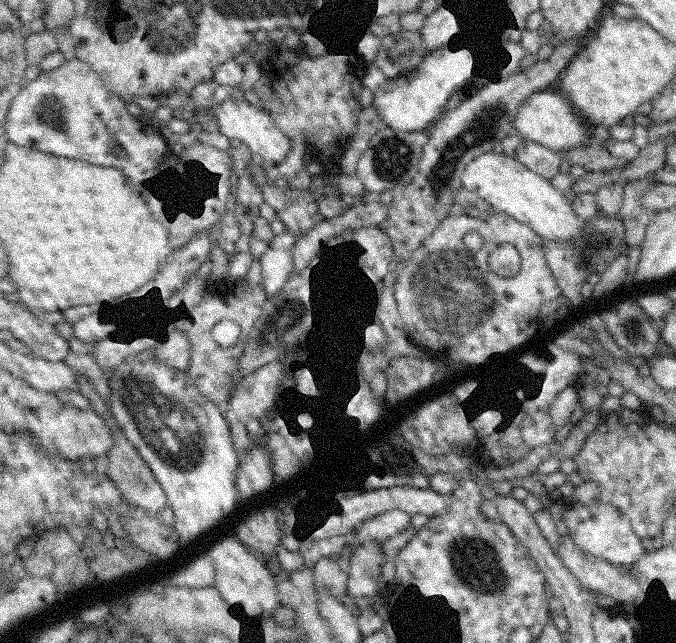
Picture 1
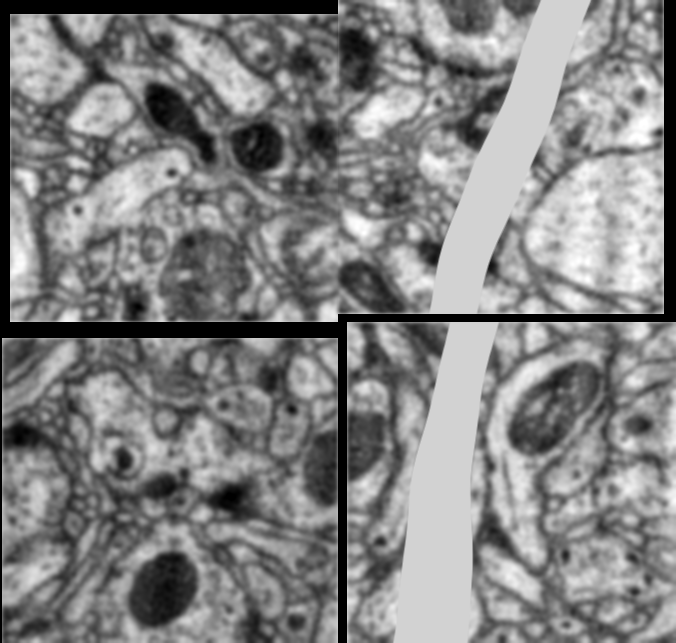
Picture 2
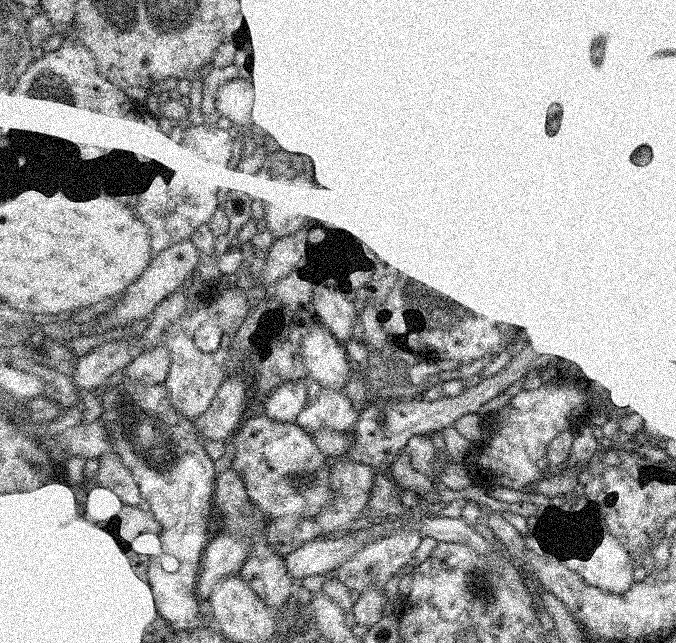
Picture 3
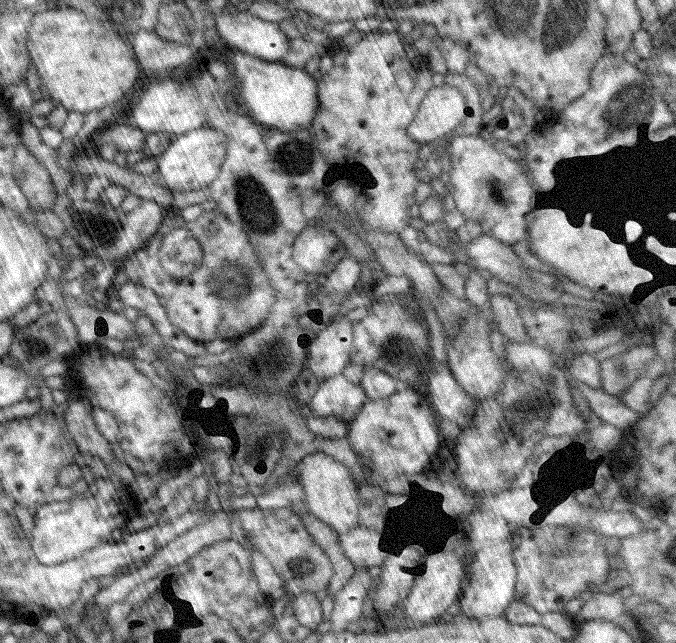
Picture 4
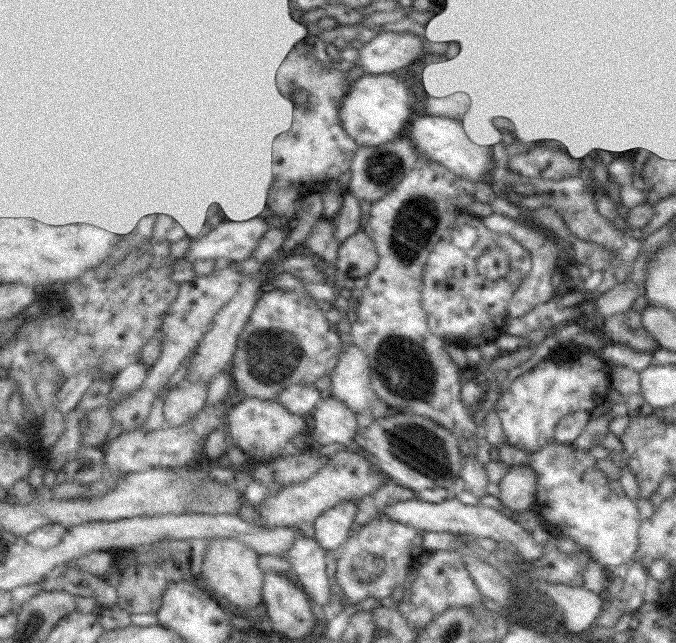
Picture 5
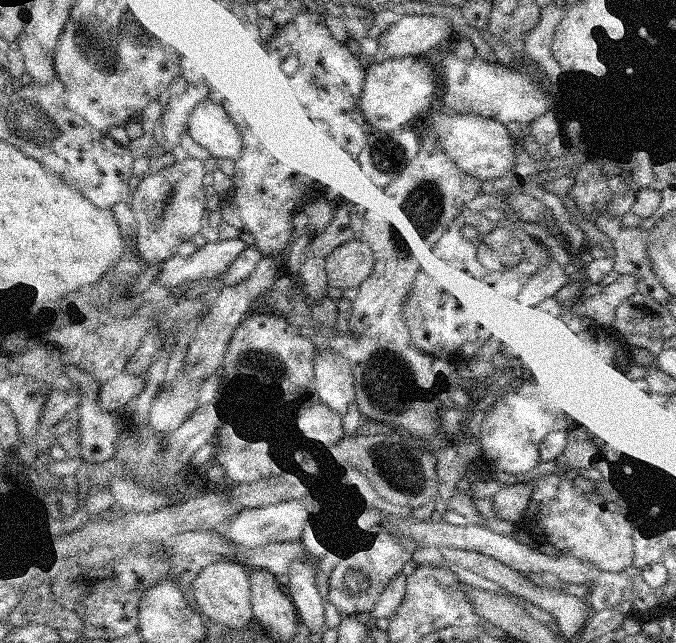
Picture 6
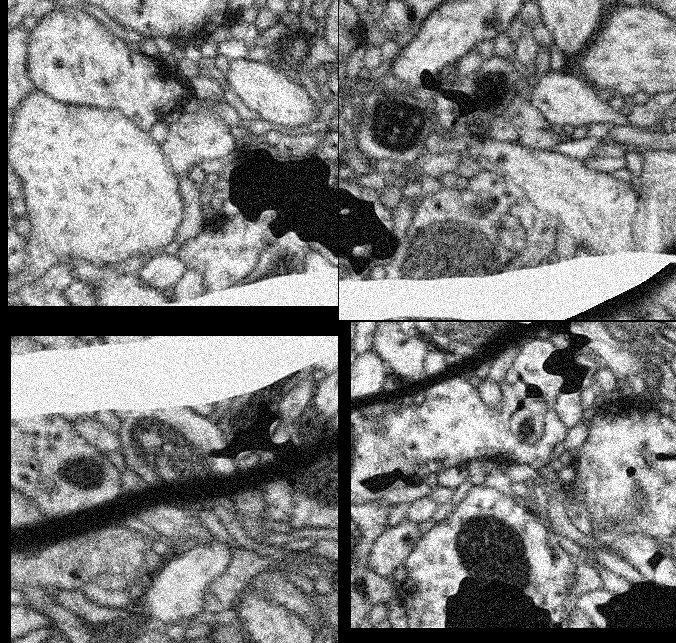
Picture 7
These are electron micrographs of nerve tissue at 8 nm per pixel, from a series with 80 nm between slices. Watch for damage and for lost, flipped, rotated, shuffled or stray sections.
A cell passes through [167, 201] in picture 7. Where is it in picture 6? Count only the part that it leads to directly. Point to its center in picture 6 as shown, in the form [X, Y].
[29, 236]

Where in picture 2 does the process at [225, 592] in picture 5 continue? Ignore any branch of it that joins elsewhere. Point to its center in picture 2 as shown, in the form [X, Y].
[390, 604]

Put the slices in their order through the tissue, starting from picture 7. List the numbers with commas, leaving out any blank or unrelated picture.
7, 2, 1, 3, 4, 6, 5

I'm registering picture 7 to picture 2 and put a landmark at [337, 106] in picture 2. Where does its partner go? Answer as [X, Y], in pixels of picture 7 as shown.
[329, 65]

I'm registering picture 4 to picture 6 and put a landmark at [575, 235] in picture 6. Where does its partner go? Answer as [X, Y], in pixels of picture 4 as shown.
[111, 247]

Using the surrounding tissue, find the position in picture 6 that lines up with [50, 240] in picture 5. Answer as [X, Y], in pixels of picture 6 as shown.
[40, 251]

